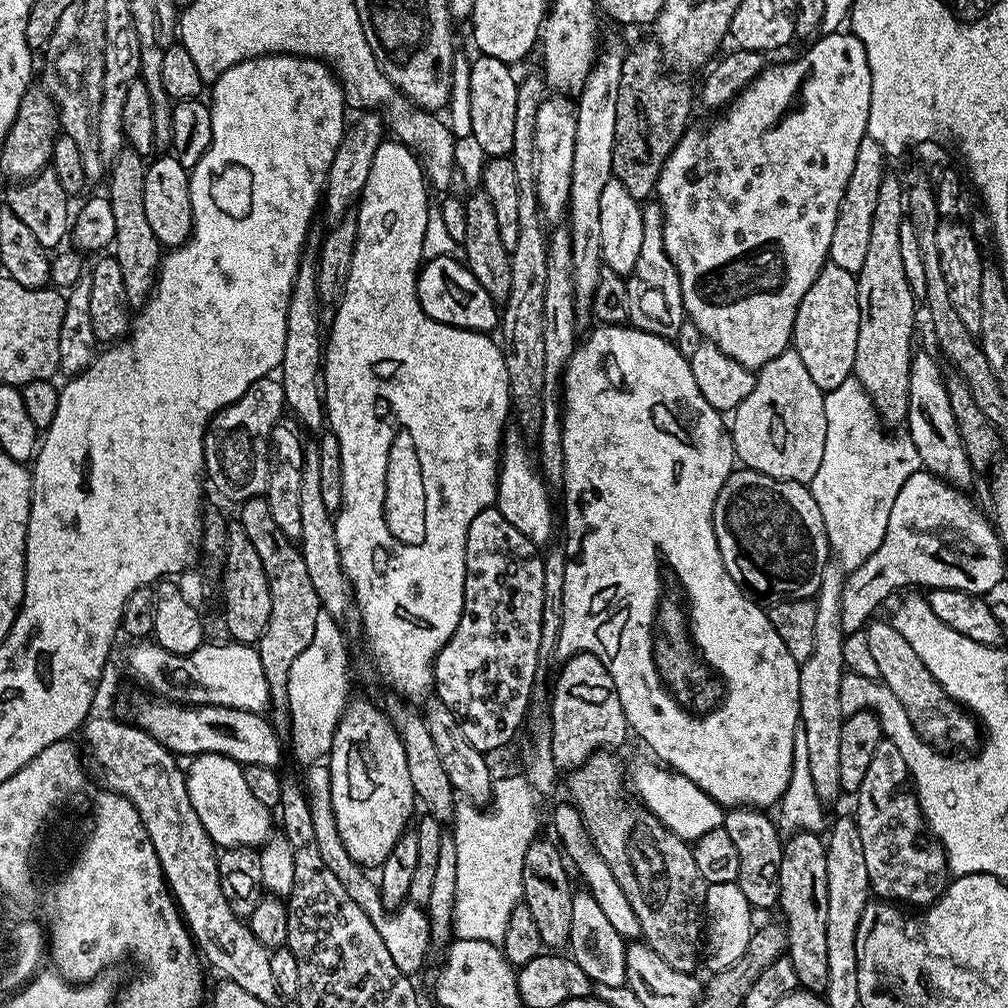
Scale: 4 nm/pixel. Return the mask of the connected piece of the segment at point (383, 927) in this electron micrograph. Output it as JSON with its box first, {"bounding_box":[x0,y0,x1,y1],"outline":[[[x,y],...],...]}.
{"bounding_box":[304,762,431,976],"outline":[[[317,762],[309,765],[304,777],[304,789],[308,797],[310,806],[310,818],[313,819],[315,842],[318,843],[318,852],[322,857],[322,862],[337,876],[338,882],[346,889],[346,894],[354,899],[362,910],[373,922],[375,929],[382,935],[382,940],[390,953],[390,958],[394,959],[394,964],[403,973],[414,976],[421,968],[428,948],[431,949],[431,932],[429,930],[429,920],[423,907],[406,902],[394,911],[390,911],[381,900],[381,894],[377,881],[368,876],[369,873],[358,863],[350,858],[346,848],[342,844],[341,835],[338,834],[337,822],[333,812],[333,798],[330,794],[330,776],[325,763]]]}

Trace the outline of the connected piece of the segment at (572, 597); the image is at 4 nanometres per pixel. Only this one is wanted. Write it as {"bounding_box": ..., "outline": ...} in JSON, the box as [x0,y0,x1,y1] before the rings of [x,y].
{"bounding_box":[559,324,798,810],"outline":[[[600,324],[596,326],[596,329],[585,340],[583,337],[582,342],[577,343],[576,350],[572,353],[570,362],[564,367],[562,403],[564,406],[562,454],[566,458],[564,483],[562,485],[562,491],[564,491],[564,544],[562,543],[562,551],[566,557],[566,574],[562,582],[562,622],[564,625],[560,628],[559,643],[561,645],[580,644],[576,646],[582,646],[583,651],[593,652],[598,658],[598,662],[602,662],[602,666],[606,666],[610,678],[614,678],[614,686],[620,695],[620,701],[628,719],[629,729],[635,735],[637,732],[644,739],[645,746],[653,752],[651,755],[657,761],[663,762],[673,772],[681,772],[683,776],[690,778],[690,782],[694,782],[694,786],[698,786],[706,794],[710,794],[710,798],[714,798],[714,802],[718,802],[725,809],[745,807],[768,810],[771,809],[771,804],[772,807],[779,805],[780,799],[784,797],[786,786],[790,782],[792,755],[794,754],[794,738],[798,731],[798,701],[796,699],[798,662],[790,658],[788,651],[780,646],[778,634],[772,631],[772,627],[768,621],[767,611],[763,607],[759,608],[756,605],[759,603],[749,593],[745,592],[743,588],[739,588],[734,582],[734,578],[730,578],[730,574],[722,562],[722,554],[718,550],[718,542],[714,534],[714,522],[712,521],[714,502],[718,498],[722,486],[728,481],[728,477],[732,475],[734,465],[737,463],[736,447],[732,445],[731,431],[726,430],[725,417],[718,410],[714,410],[714,406],[710,406],[710,402],[706,402],[706,398],[702,398],[702,394],[698,390],[698,382],[694,382],[694,374],[692,373],[692,365],[689,357],[680,353],[673,341],[662,338],[658,334],[646,334],[642,330],[622,324]]]}

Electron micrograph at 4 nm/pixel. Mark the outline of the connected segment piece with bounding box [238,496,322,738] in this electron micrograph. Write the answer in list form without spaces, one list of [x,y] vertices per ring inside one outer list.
[[[255,496],[239,505],[238,522],[242,530],[246,530],[246,538],[254,542],[254,550],[258,550],[258,558],[262,558],[262,570],[266,570],[266,582],[270,582],[270,622],[266,622],[266,630],[262,634],[258,651],[262,658],[262,670],[266,674],[266,686],[270,686],[270,719],[272,727],[281,738],[292,731],[292,716],[288,713],[288,683],[290,682],[290,666],[298,659],[298,654],[310,646],[310,638],[314,638],[314,626],[318,623],[318,614],[322,611],[318,594],[314,594],[314,582],[310,582],[310,573],[306,571],[306,562],[302,558],[297,541],[286,538],[278,528],[274,518],[270,518],[270,506],[264,496]]]

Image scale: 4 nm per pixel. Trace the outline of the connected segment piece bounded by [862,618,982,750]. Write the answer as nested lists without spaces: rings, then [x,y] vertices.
[[[876,618],[871,621],[863,629],[862,635],[866,646],[870,650],[870,657],[878,666],[878,677],[886,686],[890,686],[890,690],[894,690],[895,697],[898,702],[902,702],[902,706],[906,710],[906,714],[910,716],[910,722],[916,727],[920,737],[927,744],[931,744],[937,750],[952,750],[948,748],[972,748],[981,739],[982,732],[978,727],[977,721],[974,719],[973,713],[965,710],[956,701],[951,700],[944,688],[930,674],[930,670],[922,662],[922,658],[918,658],[918,654],[914,650],[914,646],[910,646],[910,642],[906,642],[906,638],[902,638],[902,634],[898,634],[898,630],[887,619],[880,620]]]

